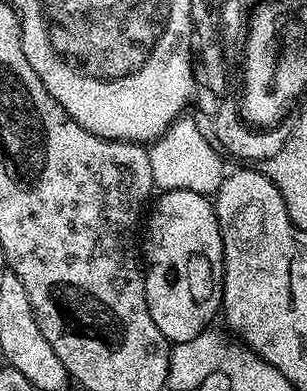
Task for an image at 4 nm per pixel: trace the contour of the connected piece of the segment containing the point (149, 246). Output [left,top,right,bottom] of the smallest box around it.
[144,186,222,345]

